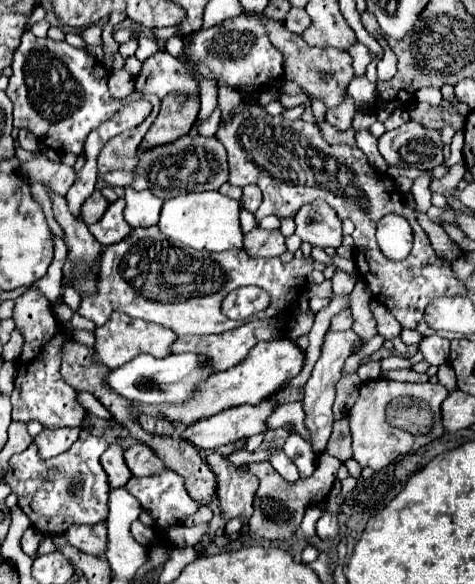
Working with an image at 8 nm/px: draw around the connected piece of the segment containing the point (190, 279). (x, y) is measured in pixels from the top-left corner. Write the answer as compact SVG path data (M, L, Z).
M153 225L147 229L133 229L123 241L105 247L97 261L97 291L81 297L79 315L91 319L95 325L105 325L115 311L139 317L151 323L165 325L177 335L209 335L223 333L241 325L221 315L221 299L241 287L257 285L271 295L271 305L263 311L265 317L291 311L291 289L295 279L307 277L311 263L301 265L299 259L285 267L279 259L255 259L243 249L211 253L195 251L185 245L169 243Z

